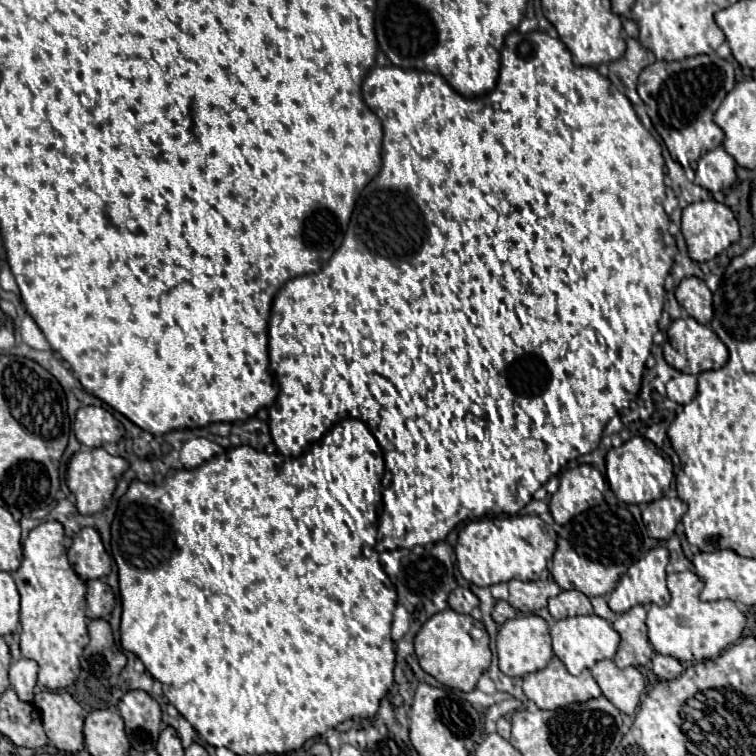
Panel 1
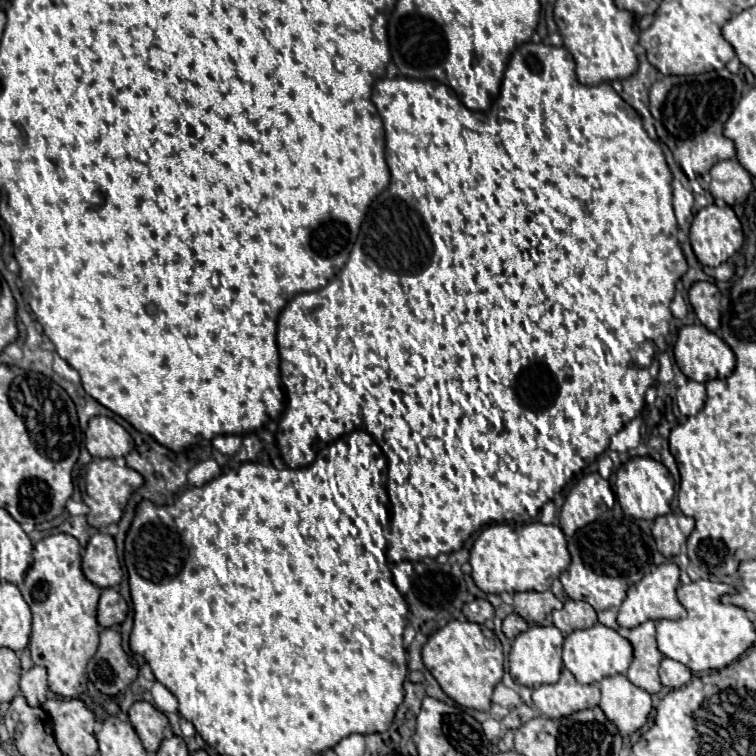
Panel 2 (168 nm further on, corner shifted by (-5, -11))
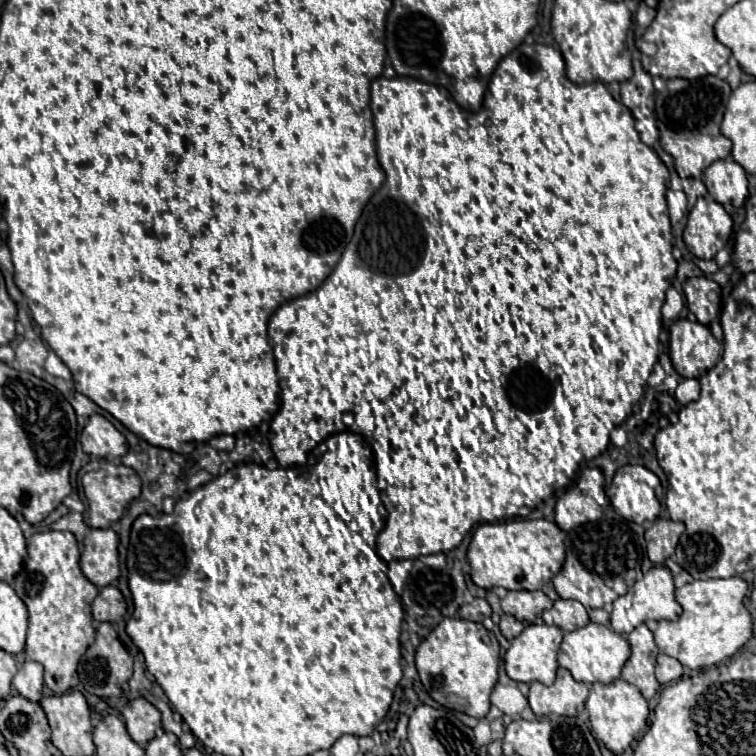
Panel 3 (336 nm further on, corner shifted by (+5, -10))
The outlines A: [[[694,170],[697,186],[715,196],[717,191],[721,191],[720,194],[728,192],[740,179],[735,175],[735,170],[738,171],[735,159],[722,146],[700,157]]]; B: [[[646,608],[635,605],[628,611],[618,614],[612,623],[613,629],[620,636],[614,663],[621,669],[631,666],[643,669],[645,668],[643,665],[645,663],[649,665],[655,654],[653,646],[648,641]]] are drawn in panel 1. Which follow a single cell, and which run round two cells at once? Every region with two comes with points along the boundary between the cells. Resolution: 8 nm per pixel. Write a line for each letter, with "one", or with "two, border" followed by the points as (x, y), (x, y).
A: one
B: one

